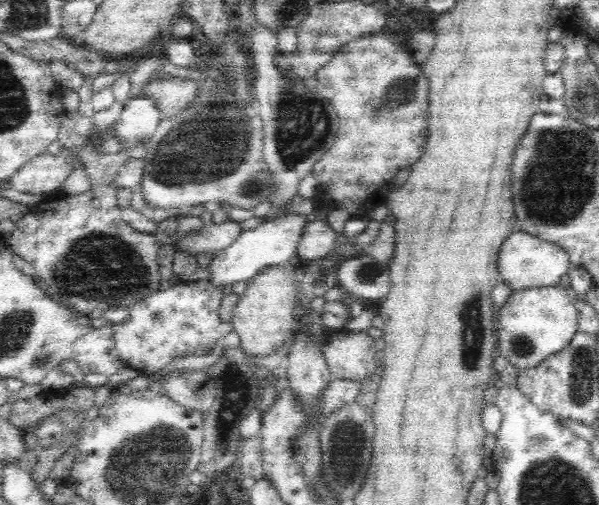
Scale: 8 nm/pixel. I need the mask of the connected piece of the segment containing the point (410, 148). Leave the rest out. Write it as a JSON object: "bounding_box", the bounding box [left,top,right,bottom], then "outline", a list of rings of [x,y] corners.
{"bounding_box":[304,32,429,218],"outline":[[[386,32],[365,35],[345,44],[326,66],[316,71],[314,76],[304,80],[304,85],[316,96],[326,99],[338,113],[338,132],[322,158],[314,164],[312,174],[318,180],[316,187],[316,208],[320,217],[325,217],[330,209],[344,209],[352,218],[366,217],[374,208],[387,204],[388,186],[397,172],[418,162],[425,149],[428,128],[429,86],[409,47],[395,40]]]}

